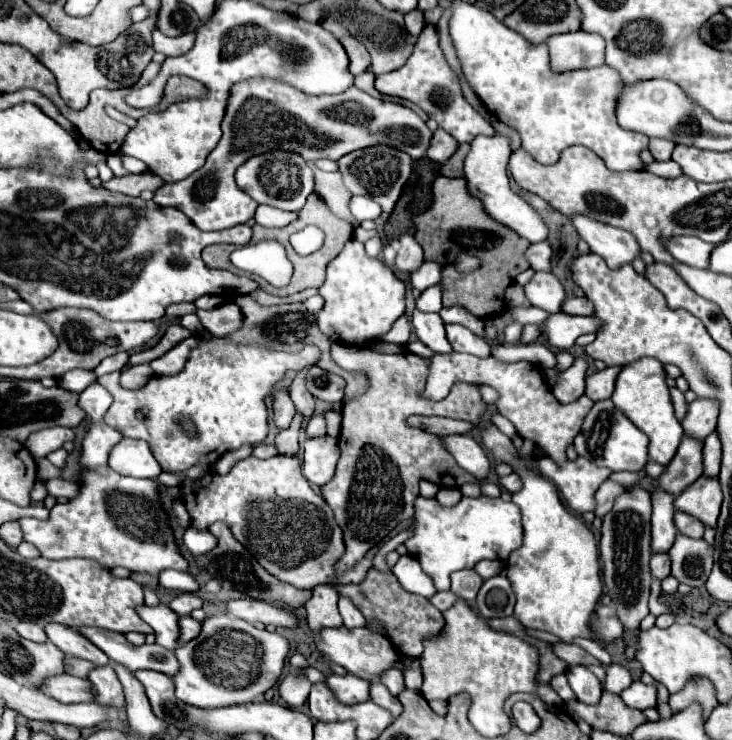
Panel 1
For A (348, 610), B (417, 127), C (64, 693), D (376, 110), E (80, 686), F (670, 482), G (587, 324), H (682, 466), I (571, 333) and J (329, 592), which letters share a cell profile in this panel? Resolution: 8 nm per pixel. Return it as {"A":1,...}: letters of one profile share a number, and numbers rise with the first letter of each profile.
{"A":1,"B":2,"C":3,"D":2,"E":3,"F":4,"G":5,"H":4,"I":5,"J":6}

